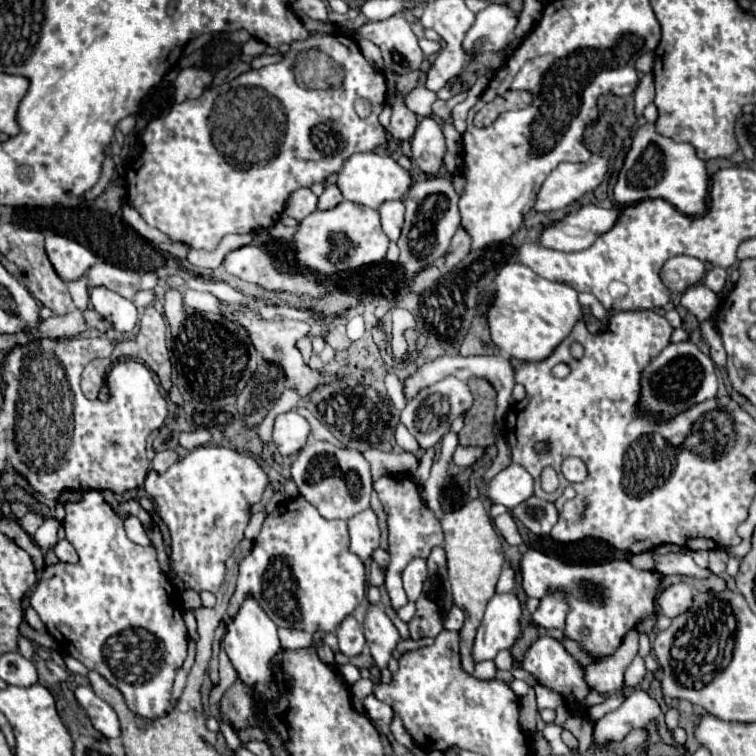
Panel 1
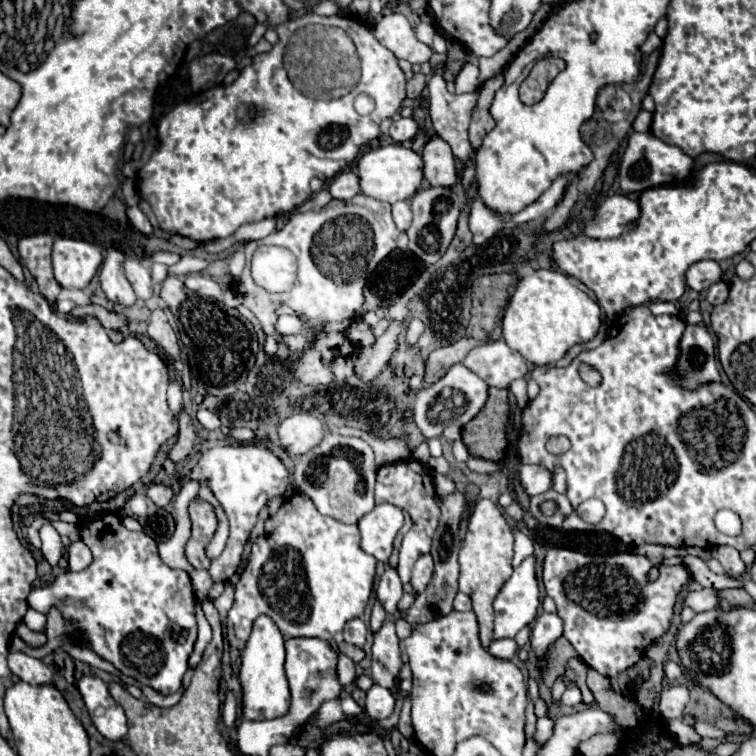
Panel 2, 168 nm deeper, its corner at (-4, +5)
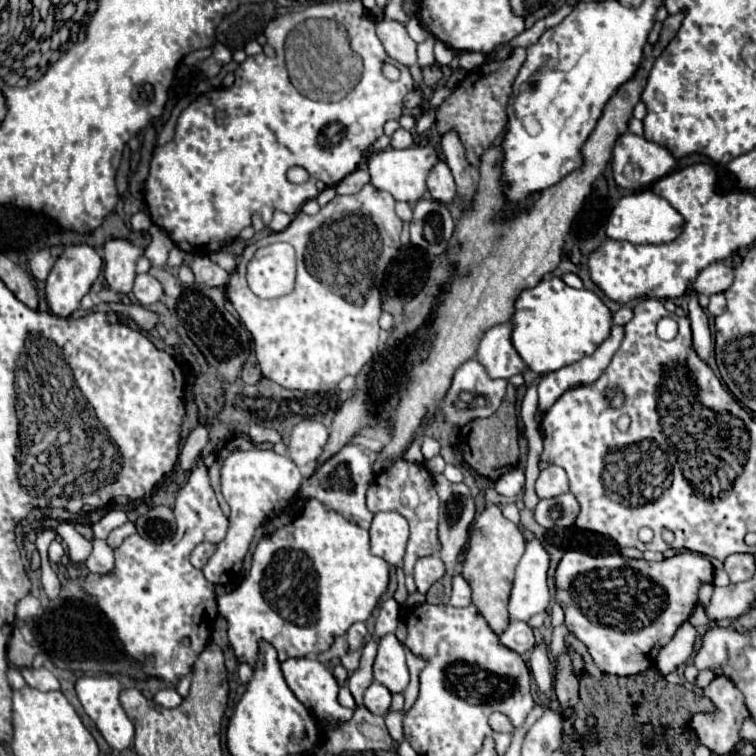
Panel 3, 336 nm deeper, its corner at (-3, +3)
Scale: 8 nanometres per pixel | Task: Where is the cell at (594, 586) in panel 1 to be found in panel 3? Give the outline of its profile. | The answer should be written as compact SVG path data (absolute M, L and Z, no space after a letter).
M571 550L563 556L555 572L557 602L565 610L565 624L593 656L595 664L605 674L631 676L641 674L655 664L659 650L669 644L677 628L689 620L697 606L697 592L701 584L713 584L713 564L709 558L697 552L675 554L661 562L647 560L629 560L619 554L615 556L589 556L585 552Z

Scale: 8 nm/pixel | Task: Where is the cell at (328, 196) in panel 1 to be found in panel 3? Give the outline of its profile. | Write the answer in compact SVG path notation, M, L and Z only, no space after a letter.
M357 168L357 170L351 172L347 178L343 178L343 180L335 186L335 190L337 190L337 194L355 194L355 192L359 192L367 182L369 182L369 172Z

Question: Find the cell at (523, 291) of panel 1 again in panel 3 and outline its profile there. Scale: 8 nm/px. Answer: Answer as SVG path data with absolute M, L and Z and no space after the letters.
M547 276L535 288L525 290L519 296L511 324L513 346L523 362L535 374L549 374L591 356L597 346L611 336L613 314L591 290L575 290L557 276Z

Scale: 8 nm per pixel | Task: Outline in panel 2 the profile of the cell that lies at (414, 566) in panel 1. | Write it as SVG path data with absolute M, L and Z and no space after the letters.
M424 554L416 560L416 564L412 568L412 582L410 584L416 592L422 592L428 586L430 578L432 578L432 556Z

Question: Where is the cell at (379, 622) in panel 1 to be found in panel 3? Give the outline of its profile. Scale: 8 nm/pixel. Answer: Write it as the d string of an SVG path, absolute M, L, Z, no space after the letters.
M387 634L387 638L379 640L377 658L373 664L373 676L391 694L405 692L409 684L409 670L405 664L403 644L395 638L395 634Z

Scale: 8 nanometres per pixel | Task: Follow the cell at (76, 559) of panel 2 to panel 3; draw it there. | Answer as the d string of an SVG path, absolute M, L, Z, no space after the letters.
M93 542L93 552L87 558L85 566L93 574L109 574L115 568L113 560L113 550L107 546L107 542Z

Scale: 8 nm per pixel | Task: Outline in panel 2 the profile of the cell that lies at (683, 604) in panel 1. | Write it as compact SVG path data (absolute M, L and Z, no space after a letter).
M702 588L702 590L688 592L686 598L684 598L684 606L690 606L694 612L704 612L704 610L718 608L718 596L716 596L716 590Z

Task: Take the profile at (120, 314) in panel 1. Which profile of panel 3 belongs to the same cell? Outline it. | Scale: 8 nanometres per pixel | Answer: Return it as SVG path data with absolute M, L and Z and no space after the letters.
M117 238L103 246L105 252L105 280L111 290L129 294L135 280L135 264L143 254L143 248L129 240Z

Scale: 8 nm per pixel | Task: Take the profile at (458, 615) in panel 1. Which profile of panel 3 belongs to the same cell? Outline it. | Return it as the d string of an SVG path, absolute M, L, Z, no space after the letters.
M457 574L453 578L453 592L451 592L451 606L469 606L471 604L471 586L467 584L467 580Z

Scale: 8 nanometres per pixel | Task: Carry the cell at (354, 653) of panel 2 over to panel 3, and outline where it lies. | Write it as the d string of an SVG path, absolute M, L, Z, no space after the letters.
M337 636L337 638L335 638L335 642L333 642L333 646L331 646L323 656L325 656L327 660L335 660L335 658L345 656L345 654L347 654L347 650L349 650L349 646L347 646L345 636Z

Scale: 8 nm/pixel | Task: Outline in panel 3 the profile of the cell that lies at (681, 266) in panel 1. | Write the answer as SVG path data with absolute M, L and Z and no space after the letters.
M713 262L705 270L699 272L697 280L693 282L693 288L699 294L725 294L733 284L733 268L725 266L723 262Z

